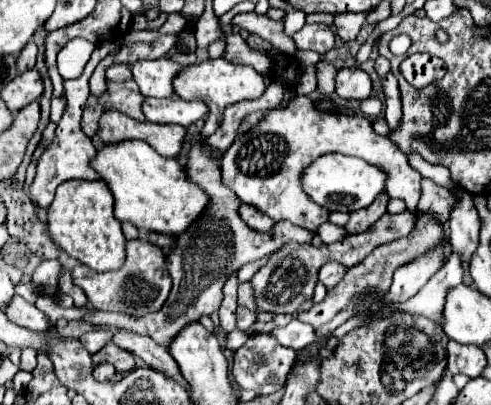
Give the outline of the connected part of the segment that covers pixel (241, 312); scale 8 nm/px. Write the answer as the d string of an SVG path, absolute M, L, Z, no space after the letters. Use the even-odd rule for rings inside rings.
M238 307L236 319L238 319L236 327L238 327L238 329L242 329L242 331L246 331L246 329L256 321L256 313L254 313L254 311L246 311L244 307Z

